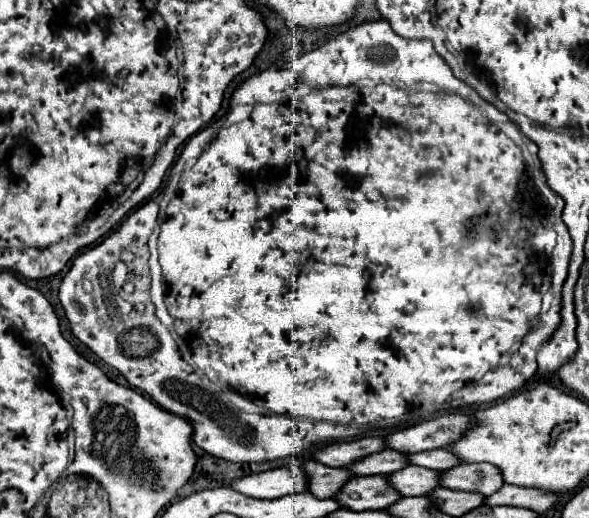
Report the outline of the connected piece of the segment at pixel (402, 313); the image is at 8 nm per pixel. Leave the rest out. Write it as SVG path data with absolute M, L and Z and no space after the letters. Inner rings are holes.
M374 20L374 22L362 22L362 24L358 24L358 26L354 26L354 28L348 28L348 30L346 30L346 32L342 32L342 34L338 34L338 36L336 36L336 38L332 38L332 40L328 40L328 42L326 42L326 44L324 44L324 46L320 46L320 48L316 48L316 50L313 50L313 51L310 51L310 52L307 52L307 53L304 53L304 54L301 54L301 55L300 55L300 56L298 56L298 57L297 57L297 59L296 59L296 60L289 60L289 61L288 61L288 62L287 62L287 63L286 63L286 64L284 64L284 65L283 65L283 66L282 66L282 68L268 68L268 70L264 70L264 72L260 72L260 74L254 74L254 75L253 75L253 76L250 76L250 78L248 78L248 80L244 80L244 82L243 82L243 83L242 83L242 84L241 84L241 85L240 85L240 86L238 86L238 87L237 87L237 88L236 88L236 89L235 89L235 90L234 90L234 92L233 92L233 94L232 94L232 97L231 97L231 98L230 98L230 109L229 109L229 112L228 112L228 113L227 113L227 115L226 115L226 116L225 116L225 118L224 118L224 119L223 119L223 121L224 121L224 122L225 122L225 124L226 124L226 123L228 123L228 128L222 128L222 130L220 130L220 132L218 132L218 136L216 136L216 138L214 138L214 140L212 140L212 142L210 142L210 141L211 141L211 138L206 138L206 129L208 129L208 127L206 127L206 128L204 128L204 129L203 129L203 130L201 130L201 131L199 131L199 132L198 132L198 133L196 133L196 134L195 134L195 135L193 135L193 136L192 136L192 137L191 137L191 138L190 138L190 139L189 139L189 140L188 140L188 141L187 141L187 143L186 143L186 144L185 144L185 147L184 147L184 149L183 149L183 151L182 151L182 153L181 153L181 154L180 154L180 156L179 156L179 157L178 157L178 159L179 159L179 160L177 160L177 161L176 161L176 162L175 162L175 163L174 163L174 165L173 165L173 167L174 167L174 168L172 168L172 169L171 169L171 171L170 171L170 174L169 174L169 177L168 177L168 180L167 180L167 183L166 183L166 185L165 185L165 188L164 188L164 190L163 190L163 194L162 194L162 193L161 193L161 194L160 194L160 195L158 195L158 196L157 196L157 197L154 197L154 198L152 198L152 200L150 200L150 202L144 202L144 204L142 204L142 206L140 206L140 208L138 208L138 210L134 210L134 212L132 212L132 214L130 214L130 216L128 216L128 218L126 218L126 220L124 220L124 222L122 222L122 224L120 224L120 228L118 228L118 230L116 230L116 232L112 232L112 234L110 234L110 236L108 236L108 238L106 238L106 240L102 240L102 242L100 242L100 244L96 244L96 246L92 246L92 248L88 248L88 250L86 250L86 252L82 252L82 254L78 254L78 256L76 256L76 260L74 260L74 262L72 262L72 268L70 268L70 270L68 270L68 274L66 274L66 276L64 276L64 280L62 280L62 284L60 284L60 302L62 302L62 306L64 306L64 312L66 312L66 318L68 318L68 320L70 320L70 326L72 326L72 332L74 332L74 336L76 336L76 338L78 338L78 340L80 340L80 342L84 342L84 344L86 344L86 346L88 346L88 348L90 348L90 350L92 350L92 352L94 352L94 354L98 354L98 356L100 356L100 358L102 358L102 360L104 360L104 362L106 362L106 364L110 364L110 366L114 366L114 368L116 368L116 370L120 370L120 372L122 372L122 376L124 376L124 378L126 378L126 380L128 380L128 382L130 382L130 384L132 384L132 386L134 386L134 388L138 388L138 390L142 390L142 392L144 392L144 394L148 394L148 396L150 396L150 398L152 398L152 400L154 400L154 402L156 402L156 404L158 404L158 406L162 406L162 408L166 408L166 410L168 410L168 412L172 412L172 414L176 414L176 416L180 416L180 418L184 418L184 420L188 420L188 422L192 422L192 426L194 426L194 442L196 442L196 446L200 446L200 448L202 448L202 450L206 450L206 452L208 452L208 454L210 454L210 456L214 456L214 458L222 458L222 460L228 460L228 462L240 462L240 464L252 464L252 462L266 462L266 460L280 460L280 458L288 458L288 456L300 456L300 454L304 454L304 452L306 452L306 450L310 450L310 448L312 448L312 446L318 446L318 444L326 444L326 442L334 442L334 440L346 440L346 438L356 438L356 436L360 436L360 434L366 434L366 432L368 432L368 428L366 428L366 426L364 426L364 424L375 424L375 428L387 428L387 429L392 429L392 428L393 428L393 427L394 427L394 426L399 426L399 427L400 427L400 426L401 426L401 427L406 427L406 426L409 426L409 425L413 425L413 424L416 424L416 423L418 423L418 422L420 422L420 421L421 421L421 420L426 420L426 419L428 419L428 418L430 418L430 417L431 417L431 416L432 416L432 415L433 415L433 414L435 414L435 413L436 413L436 412L438 412L438 411L442 411L442 410L448 410L448 409L460 409L460 408L462 408L462 407L464 407L464 406L472 406L472 404L484 404L484 402L486 402L486 404L488 404L488 402L494 402L494 400L498 400L498 398L504 398L504 396L510 396L510 394L514 394L514 392L518 392L518 390L522 390L522 388L524 388L524 386L526 386L526 382L528 382L528 380L530 380L530 378L532 378L532 376L534 376L534 374L536 374L536 354L538 354L538 348L540 348L540 346L544 346L544 344L546 344L546 342L548 342L548 340L550 340L550 338L552 338L552 334L554 334L554 332L556 332L556 330L558 330L558 326L560 326L560 308L562 308L562 284L564 284L564 280L566 280L566 276L568 276L568 262L570 262L570 252L572 252L572 240L570 240L570 234L568 234L568 228L566 228L566 224L564 224L564 222L560 222L560 224L556 224L556 228L554 228L554 222L552 222L552 212L556 212L556 220L562 220L562 218L561 218L561 215L562 215L562 211L563 211L563 208L564 208L564 205L565 205L565 203L564 203L564 201L563 201L563 199L561 199L561 197L560 197L560 196L559 196L559 195L558 195L558 194L557 194L557 193L556 193L556 192L554 192L554 191L553 191L553 190L552 190L552 189L551 189L551 188L550 188L550 187L549 187L549 186L548 186L548 184L547 184L547 183L546 183L546 181L547 181L547 179L546 179L546 176L545 176L545 174L544 174L544 172L543 172L543 169L542 169L542 163L541 163L541 161L540 161L540 159L539 159L539 157L538 157L538 147L537 147L537 146L536 146L536 144L534 144L534 142L532 142L532 141L531 141L531 140L530 140L530 139L529 139L529 138L527 138L527 137L526 137L526 136L525 136L525 135L524 135L524 134L523 134L523 133L522 133L522 132L521 132L521 131L520 131L520 130L519 130L519 128L518 128L518 127L517 127L517 126L516 126L516 124L515 124L515 123L514 123L514 122L513 122L513 121L512 121L512 120L510 120L510 118L509 118L509 117L508 117L508 116L507 116L507 115L506 115L506 114L504 114L504 113L503 113L503 112L501 112L501 111L500 111L500 110L498 110L498 109L497 109L497 108L496 108L496 107L495 107L495 106L494 106L494 105L492 105L492 104L490 104L490 103L488 103L488 102L486 102L486 100L482 100L482 98L480 98L480 94L478 94L478 92L476 92L476 90L472 90L472 88L470 88L470 86L468 86L468 84L464 84L464 82L462 82L462 86L460 86L460 82L462 82L462 80L458 80L458 78L456 78L456 76L454 76L454 74L452 74L452 70L450 70L450 68L448 68L448 64L446 64L446 62L444 62L444 60L442 60L442 58L440 58L440 56L438 56L438 54L436 54L436 50L434 50L434 46L432 46L432 44L430 44L430 42L428 42L428 40L406 40L406 38L402 38L402 36L398 36L398 34L396 34L396 32L394 32L394 30L392 30L392 28L390 28L390 24L388 24L388 22L386 22L386 20ZM298 84L320 84L320 87L319 87L319 88L314 88L314 90L312 90L312 92L310 92L310 94L306 94L306 96L302 96L302 98L284 98L284 100L278 100L278 98L280 98L280 94L282 94L282 92L284 92L284 90L288 90L288 88L296 88L296 86L298 86ZM522 175L524 175L524 176L528 176L528 178L529 178L529 179L530 179L530 180L535 180L535 183L520 183L520 190L524 190L524 192L522 192L522 194L533 194L533 193L537 193L537 194L542 194L542 204L544 204L544 216L548 216L548 218L540 218L540 220L538 220L538 222L534 222L534 220L532 220L532 218L530 218L530 208L516 208L516 206L518 206L518 204L516 204L516 198L518 198L518 182L520 182L520 176L522 176ZM160 207L161 207L161 208L162 208L162 209L163 209L163 210L162 210L162 211L164 211L164 213L163 213L163 214L166 214L166 217L160 217L160 215L159 215L159 213L160 213ZM550 252L552 252L552 254L551 254L551 256L550 256L550 260L551 260L551 261L550 261L550 264L549 264L549 268L550 268L550 269L549 269L549 271L550 271L550 274L549 274L549 276L550 276L550 290L548 290L548 294L546 294L546 296L544 296L544 292L546 292L546 288L548 288L548 276L542 276L542 278L540 278L540 282L534 282L534 280L538 280L538 276L536 276L536 274L528 274L528 268L530 268L530 266L532 266L532 264L536 264L536 262L534 262L534 256L540 256L540 258L542 258L542 256L546 256L546 254L550 254ZM120 261L122 261L122 262L124 262L124 263L125 263L125 265L126 265L126 266L127 266L127 268L128 268L128 270L129 270L129 273L128 273L128 274L127 274L127 275L126 275L126 280L125 280L125 283L126 283L126 282L127 282L127 280L131 280L131 281L132 281L132 270L134 270L134 272L136 272L136 274L140 274L140 276L142 276L142 274L146 274L146 276L148 276L148 284L150 284L150 286L148 286L148 294L146 294L146 296L148 296L148 300L150 300L150 302L146 302L146 304L145 304L145 305L146 305L146 310L145 310L145 311L144 311L144 312L142 312L142 313L139 313L139 312L136 312L136 310L134 310L134 308L133 308L133 306L132 306L132 304L131 304L131 303L130 303L130 302L131 302L131 299L135 299L135 298L136 298L136 294L134 294L134 292L133 292L133 293L132 293L132 294L131 294L131 296L130 296L130 297L129 297L129 299L130 299L130 300L128 300L128 299L127 299L127 300L126 300L126 299L124 299L124 298L123 298L123 296L122 296L122 295L121 295L121 294L124 294L124 293L125 293L125 292L124 292L124 291L123 291L123 289L122 289L122 288L123 288L123 286L122 286L122 287L121 287L121 285L118 285L118 284L116 284L116 282L115 282L115 281L113 281L113 276L112 276L112 275L111 275L111 274L112 274L112 271L113 271L113 270L114 270L114 268L115 268L115 267L116 267L116 264L118 264L118 262L120 262ZM118 311L131 311L131 312L130 312L130 313L131 313L131 314L130 314L130 313L129 313L129 314L128 314L128 316L126 316L126 320L124 320L124 318L122 318L122 314L120 314L120 312L118 312ZM130 330L142 330L142 332L144 332L144 334L134 334L134 336L132 336L132 334L130 334Z

